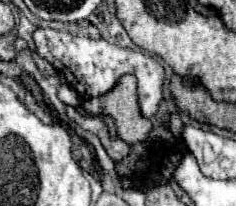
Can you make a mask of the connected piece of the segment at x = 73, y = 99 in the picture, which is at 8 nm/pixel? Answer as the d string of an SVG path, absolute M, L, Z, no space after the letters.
M64 84L64 86L58 90L58 98L60 98L64 104L68 104L68 106L78 106L78 102L80 102L78 92L76 92L74 88L70 88L68 84Z

